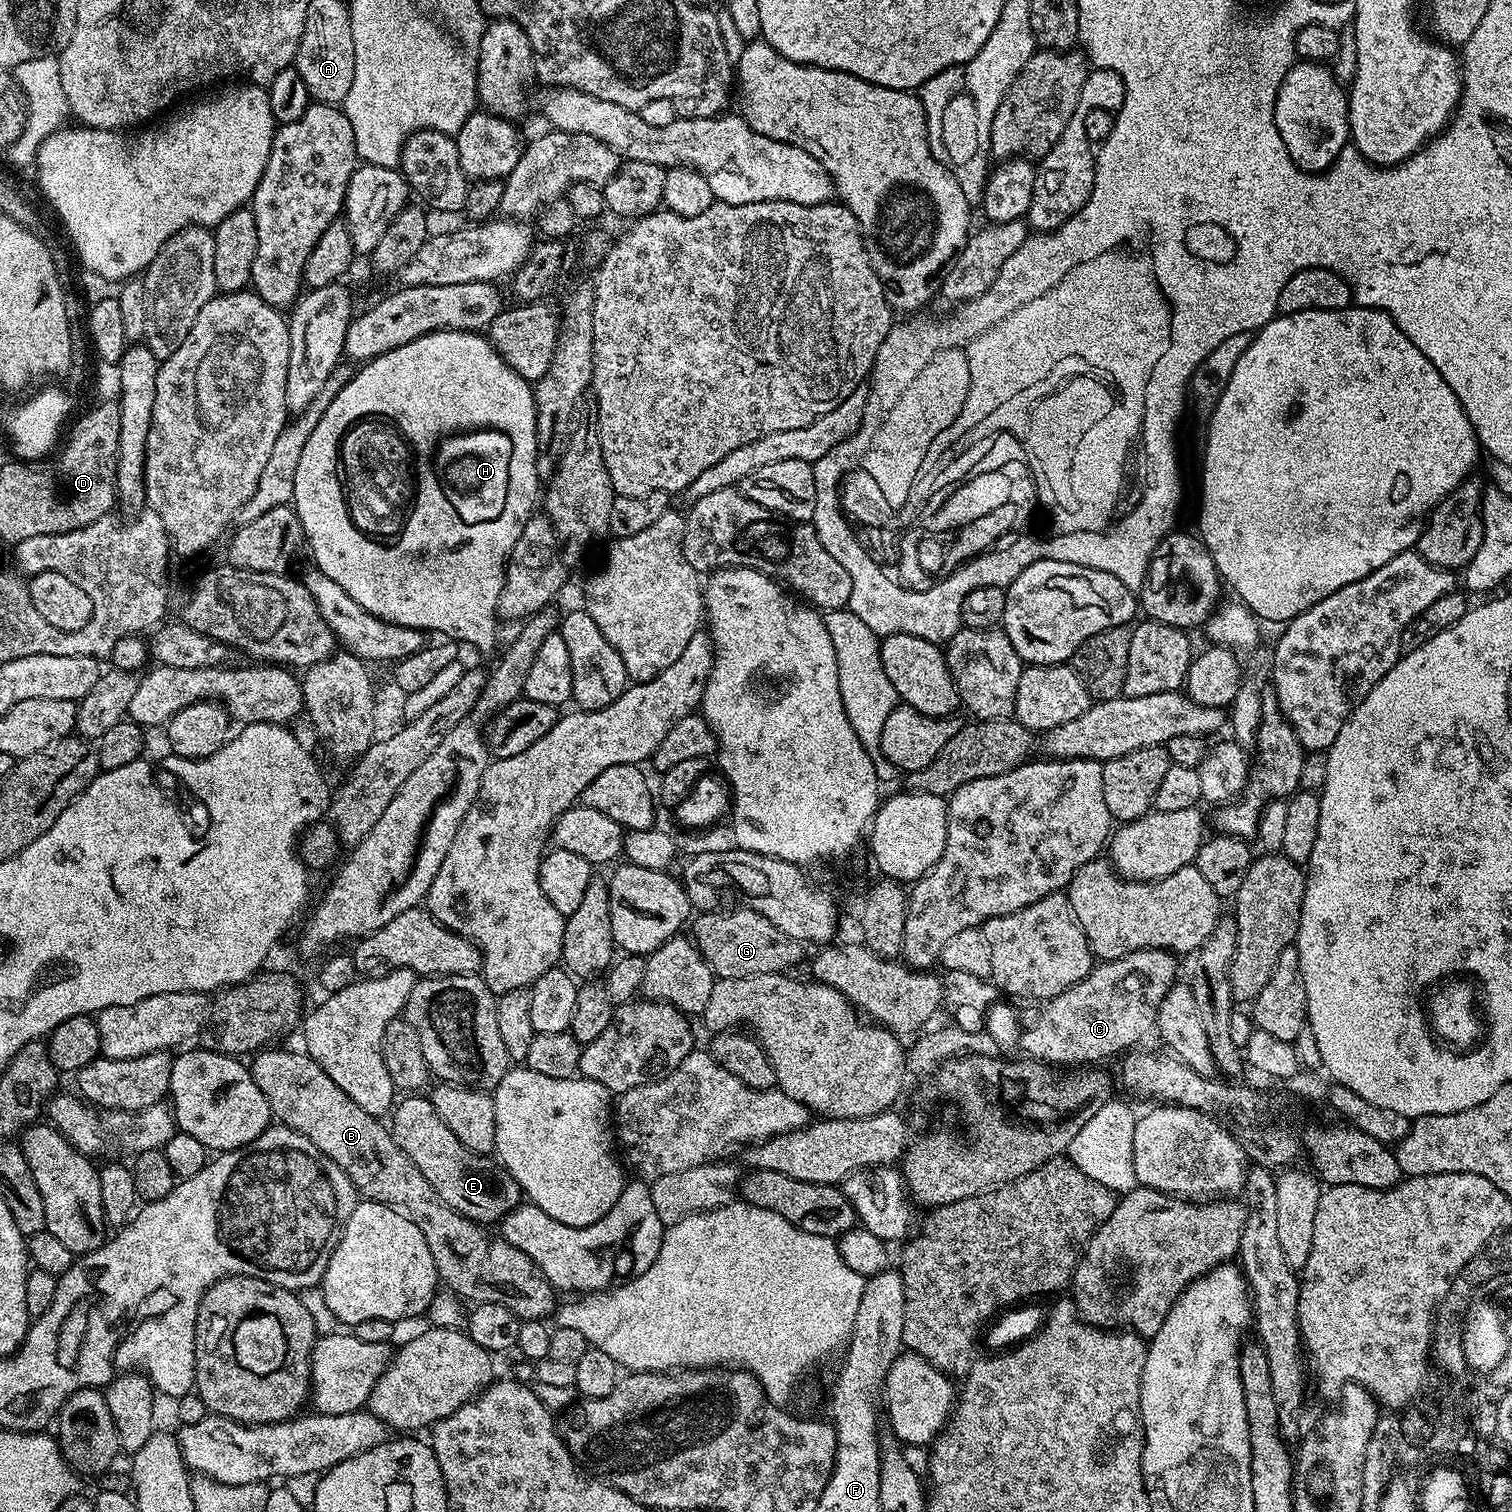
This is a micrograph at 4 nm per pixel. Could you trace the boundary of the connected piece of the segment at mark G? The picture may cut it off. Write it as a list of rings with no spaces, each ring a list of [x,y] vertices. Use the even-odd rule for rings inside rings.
[[[741,906],[733,912],[720,911],[700,912],[690,924],[691,939],[704,955],[704,961],[711,966],[713,976],[725,980],[754,974],[787,973],[803,958],[805,945],[790,938],[790,934],[782,934],[774,922],[762,918],[762,914],[753,908]]]

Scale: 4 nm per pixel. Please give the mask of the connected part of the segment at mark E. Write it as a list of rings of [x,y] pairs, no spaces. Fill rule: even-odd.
[[[424,1094],[405,1095],[404,1101],[401,1104],[399,1101],[391,1113],[390,1131],[396,1145],[413,1160],[418,1170],[422,1170],[422,1174],[426,1174],[430,1186],[434,1186],[440,1198],[455,1212],[477,1222],[503,1221],[509,1212],[522,1203],[520,1187],[495,1163],[492,1165],[487,1155],[462,1146],[462,1142],[454,1138],[454,1130],[450,1130],[450,1126],[446,1126],[446,1122],[442,1122],[434,1110],[431,1099],[420,1095]]]

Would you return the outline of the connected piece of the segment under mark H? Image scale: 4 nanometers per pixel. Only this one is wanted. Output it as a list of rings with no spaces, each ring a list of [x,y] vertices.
[[[431,332],[417,340],[406,342],[406,346],[398,346],[398,350],[390,350],[381,356],[375,356],[372,360],[367,361],[363,365],[361,372],[357,371],[352,379],[348,380],[342,386],[342,390],[338,390],[338,394],[330,402],[330,406],[326,406],[326,410],[322,414],[322,418],[318,422],[318,426],[314,426],[314,430],[310,434],[310,438],[306,438],[306,446],[302,446],[302,458],[298,462],[298,474],[294,474],[294,494],[292,495],[292,504],[296,509],[298,518],[304,527],[304,539],[306,541],[307,551],[312,551],[315,567],[319,568],[322,574],[326,574],[326,578],[334,578],[334,582],[338,582],[338,586],[342,586],[342,590],[346,590],[346,594],[350,594],[350,598],[354,598],[354,602],[358,602],[358,606],[362,606],[366,610],[370,610],[370,614],[374,614],[383,620],[394,622],[398,626],[410,626],[411,628],[419,628],[425,633],[441,632],[441,637],[459,642],[461,645],[473,644],[480,652],[497,651],[496,648],[496,624],[498,625],[498,617],[496,607],[500,601],[500,595],[504,589],[504,569],[508,563],[508,556],[512,552],[514,542],[518,542],[518,538],[522,534],[522,530],[526,526],[526,522],[534,515],[535,506],[538,504],[538,496],[536,500],[536,491],[541,491],[542,481],[536,473],[536,403],[534,402],[534,394],[532,393],[533,385],[527,380],[523,380],[506,361],[499,356],[494,350],[494,346],[488,341],[487,335],[475,332]]]

